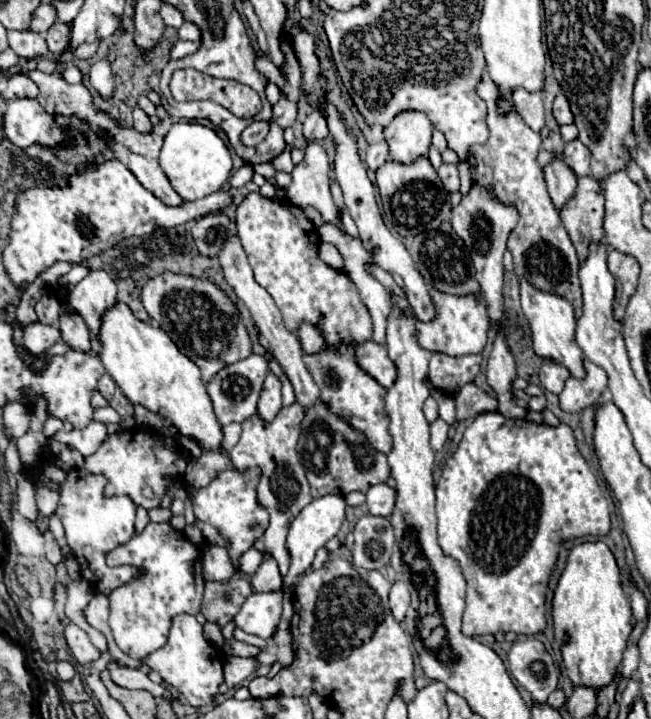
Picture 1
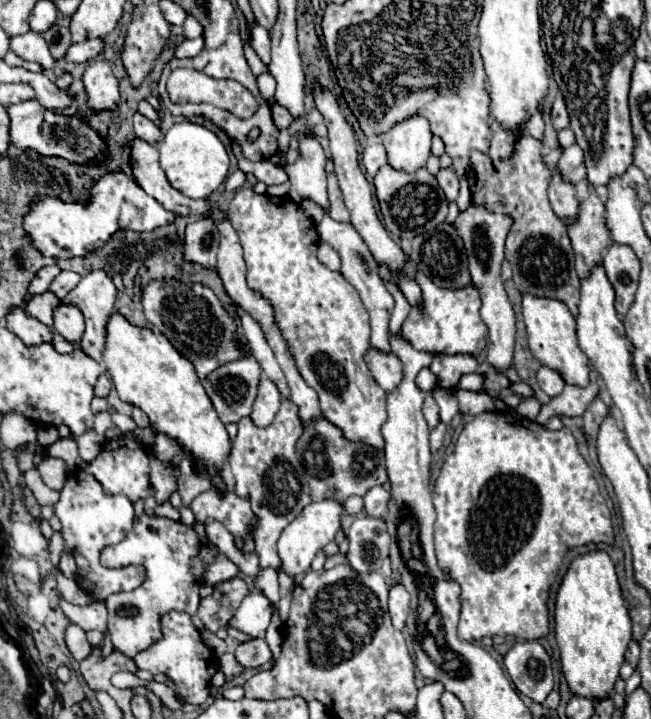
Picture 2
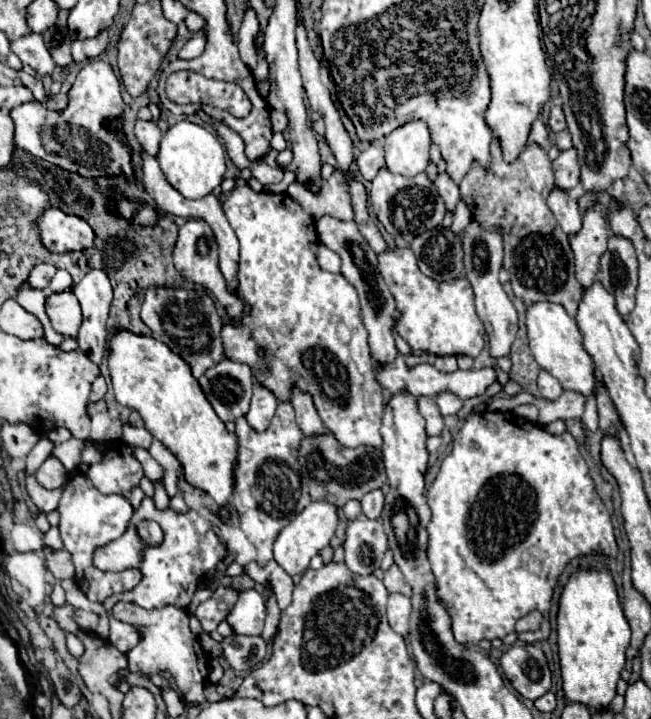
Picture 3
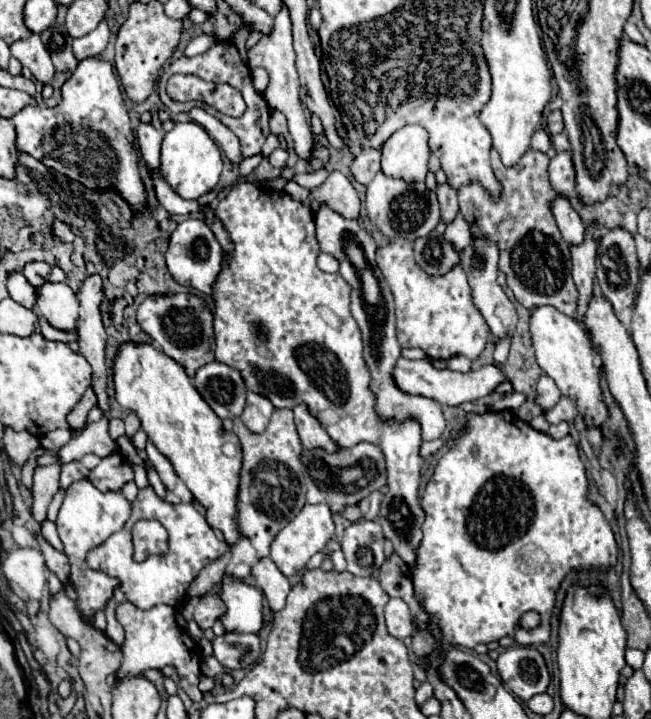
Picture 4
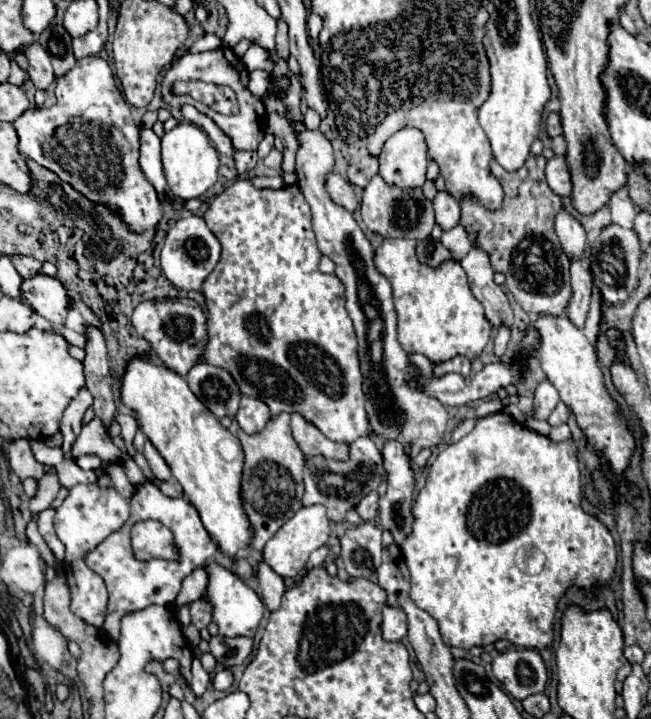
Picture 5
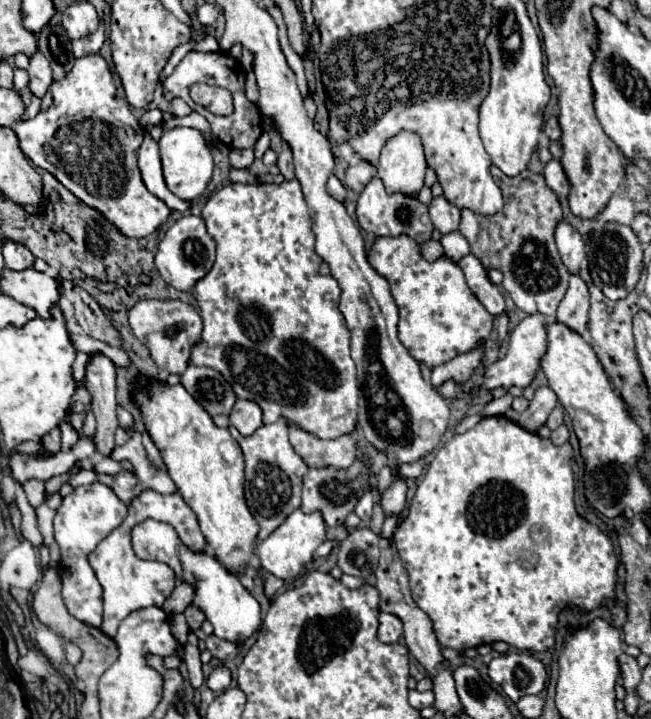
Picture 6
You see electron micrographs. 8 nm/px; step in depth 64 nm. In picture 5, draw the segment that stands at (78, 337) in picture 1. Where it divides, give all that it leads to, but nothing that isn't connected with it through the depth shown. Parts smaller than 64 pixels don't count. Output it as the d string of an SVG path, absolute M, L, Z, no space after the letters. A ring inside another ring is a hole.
M34 274L22 280L20 292L20 298L28 302L30 308L36 310L50 324L60 326L66 320L66 306L70 298L60 280L46 274Z

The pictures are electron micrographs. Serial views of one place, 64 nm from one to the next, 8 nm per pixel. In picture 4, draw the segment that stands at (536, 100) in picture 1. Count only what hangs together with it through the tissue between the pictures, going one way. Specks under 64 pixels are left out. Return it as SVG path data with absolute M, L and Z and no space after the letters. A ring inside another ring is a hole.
M536 130L532 136L532 150L546 152L550 148L550 136L544 130Z

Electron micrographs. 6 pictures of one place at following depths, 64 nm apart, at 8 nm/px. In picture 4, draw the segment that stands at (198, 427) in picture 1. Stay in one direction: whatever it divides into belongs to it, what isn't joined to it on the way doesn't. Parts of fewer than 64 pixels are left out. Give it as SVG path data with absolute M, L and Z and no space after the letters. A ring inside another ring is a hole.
M124 344L114 360L114 386L116 386L116 400L122 408L130 408L136 412L136 416L142 422L142 430L148 434L150 442L172 462L178 478L188 486L194 500L204 508L206 522L210 528L220 530L224 536L224 542L228 546L234 546L238 538L242 536L238 530L238 510L236 510L236 498L238 498L238 482L240 482L240 468L242 468L242 448L236 434L230 434L224 430L222 420L204 404L202 396L192 388L192 380L186 376L184 368L180 368L174 360L168 360L164 352L156 350L150 344ZM226 444L234 444L234 454L224 452Z

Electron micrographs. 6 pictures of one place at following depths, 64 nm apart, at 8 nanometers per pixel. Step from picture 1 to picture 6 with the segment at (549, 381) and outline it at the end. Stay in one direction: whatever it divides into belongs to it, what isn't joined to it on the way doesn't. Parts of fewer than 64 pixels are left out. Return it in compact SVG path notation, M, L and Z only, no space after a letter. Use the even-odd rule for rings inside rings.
M544 386L544 388L538 388L534 398L530 400L530 406L526 408L526 412L522 414L516 414L512 408L506 412L506 418L510 418L512 422L520 424L524 430L528 432L536 432L540 426L544 426L548 414L554 410L554 406L558 404L556 400L556 394Z

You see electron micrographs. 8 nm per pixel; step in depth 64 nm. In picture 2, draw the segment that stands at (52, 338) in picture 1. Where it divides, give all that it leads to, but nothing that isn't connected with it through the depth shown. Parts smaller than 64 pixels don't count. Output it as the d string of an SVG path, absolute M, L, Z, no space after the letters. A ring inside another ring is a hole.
M14 306L6 314L6 328L16 334L24 344L40 344L52 342L52 330L44 326L40 320L28 316L22 306Z

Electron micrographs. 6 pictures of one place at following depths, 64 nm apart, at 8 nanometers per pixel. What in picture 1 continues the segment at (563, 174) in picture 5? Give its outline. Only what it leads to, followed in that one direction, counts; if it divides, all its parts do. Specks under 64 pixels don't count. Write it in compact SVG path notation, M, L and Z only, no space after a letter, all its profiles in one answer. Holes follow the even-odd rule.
M572 140L566 144L562 158L566 162L566 166L576 174L576 178L588 176L590 174L590 164L588 164L588 148L584 148L584 144L580 144L580 140Z

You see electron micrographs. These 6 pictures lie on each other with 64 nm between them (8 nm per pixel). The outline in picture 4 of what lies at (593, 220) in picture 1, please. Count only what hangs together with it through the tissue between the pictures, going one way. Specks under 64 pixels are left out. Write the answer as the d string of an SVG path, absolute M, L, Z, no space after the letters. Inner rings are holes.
M596 226L586 228L584 244L572 248L572 278L578 288L578 306L576 306L576 320L582 322L588 302L592 298L592 284L596 272L596 248L598 242L590 236Z

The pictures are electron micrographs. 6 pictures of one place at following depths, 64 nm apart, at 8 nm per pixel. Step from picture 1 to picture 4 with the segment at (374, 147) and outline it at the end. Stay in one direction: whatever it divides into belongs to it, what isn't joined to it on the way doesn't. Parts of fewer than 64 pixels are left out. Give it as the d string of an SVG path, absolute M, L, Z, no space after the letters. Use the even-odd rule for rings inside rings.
M372 148L360 152L350 166L354 180L360 182L360 184L370 184L370 180L380 170L380 156L382 156L380 150L372 150Z

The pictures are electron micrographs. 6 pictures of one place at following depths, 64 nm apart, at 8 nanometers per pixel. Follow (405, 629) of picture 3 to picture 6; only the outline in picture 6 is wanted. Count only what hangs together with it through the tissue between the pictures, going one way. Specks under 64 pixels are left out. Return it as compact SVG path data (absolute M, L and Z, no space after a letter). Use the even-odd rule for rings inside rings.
M382 612L380 626L378 626L378 640L384 644L394 644L402 638L402 624L396 616Z

